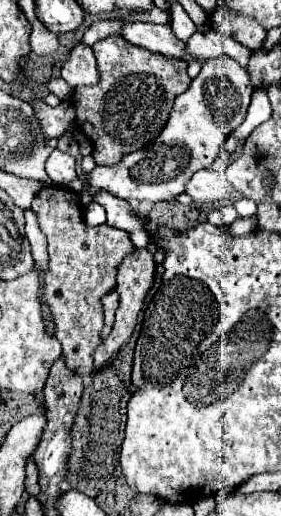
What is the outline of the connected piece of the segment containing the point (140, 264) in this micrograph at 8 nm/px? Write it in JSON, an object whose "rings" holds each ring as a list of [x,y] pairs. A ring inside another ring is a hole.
{"rings":[[[143,248],[143,250],[137,250],[137,252],[131,252],[131,256],[125,256],[123,264],[119,264],[117,268],[117,292],[121,296],[121,304],[119,304],[119,310],[115,314],[115,324],[113,324],[113,330],[111,334],[103,340],[103,344],[99,344],[99,348],[95,348],[95,370],[99,370],[103,364],[111,362],[119,348],[129,340],[129,336],[133,334],[133,328],[137,324],[137,314],[143,306],[143,300],[149,292],[149,288],[153,286],[153,280],[155,280],[155,262],[153,262],[153,252],[149,248]]]}

